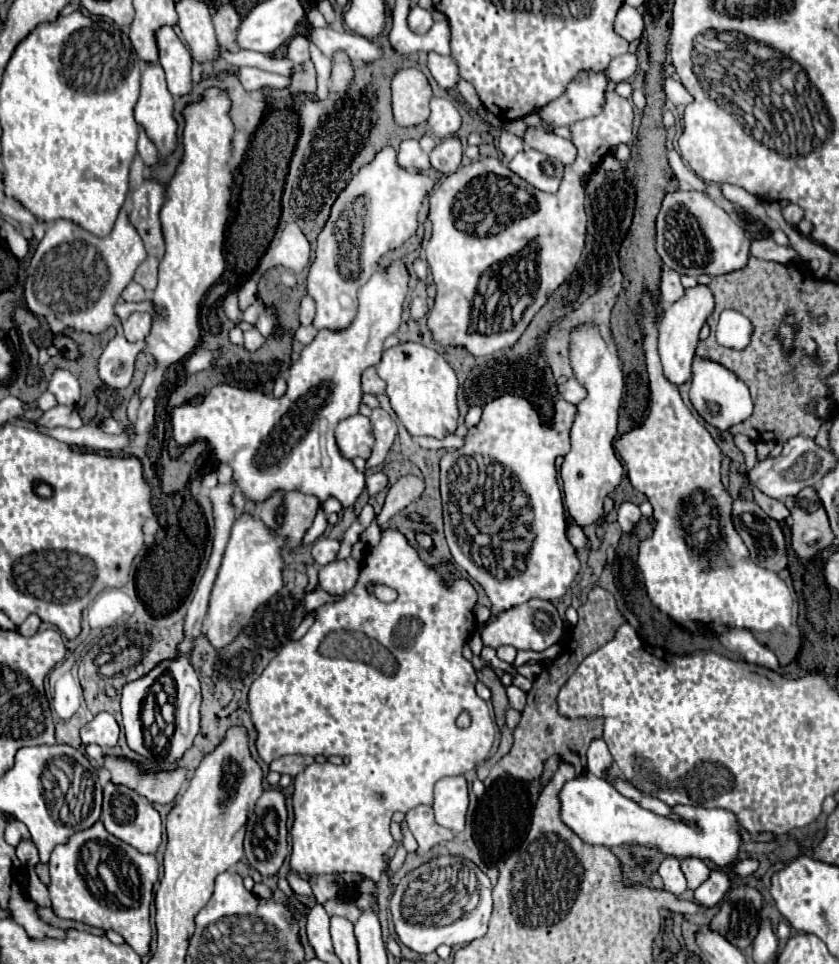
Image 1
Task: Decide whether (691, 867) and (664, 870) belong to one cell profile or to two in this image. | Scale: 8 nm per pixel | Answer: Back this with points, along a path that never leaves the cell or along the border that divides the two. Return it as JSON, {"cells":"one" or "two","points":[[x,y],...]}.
{"cells":"two","points":[[680,859],[681,872],[683,872],[683,874],[685,875],[688,888]]}

